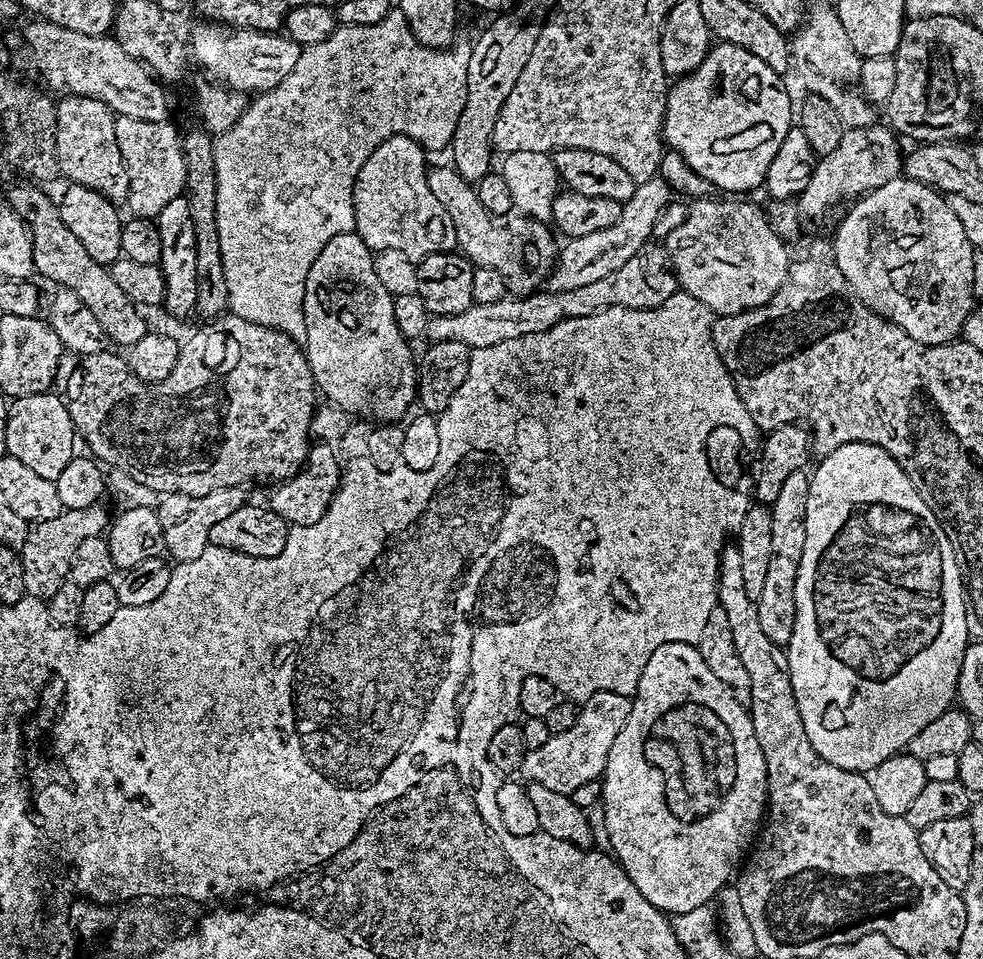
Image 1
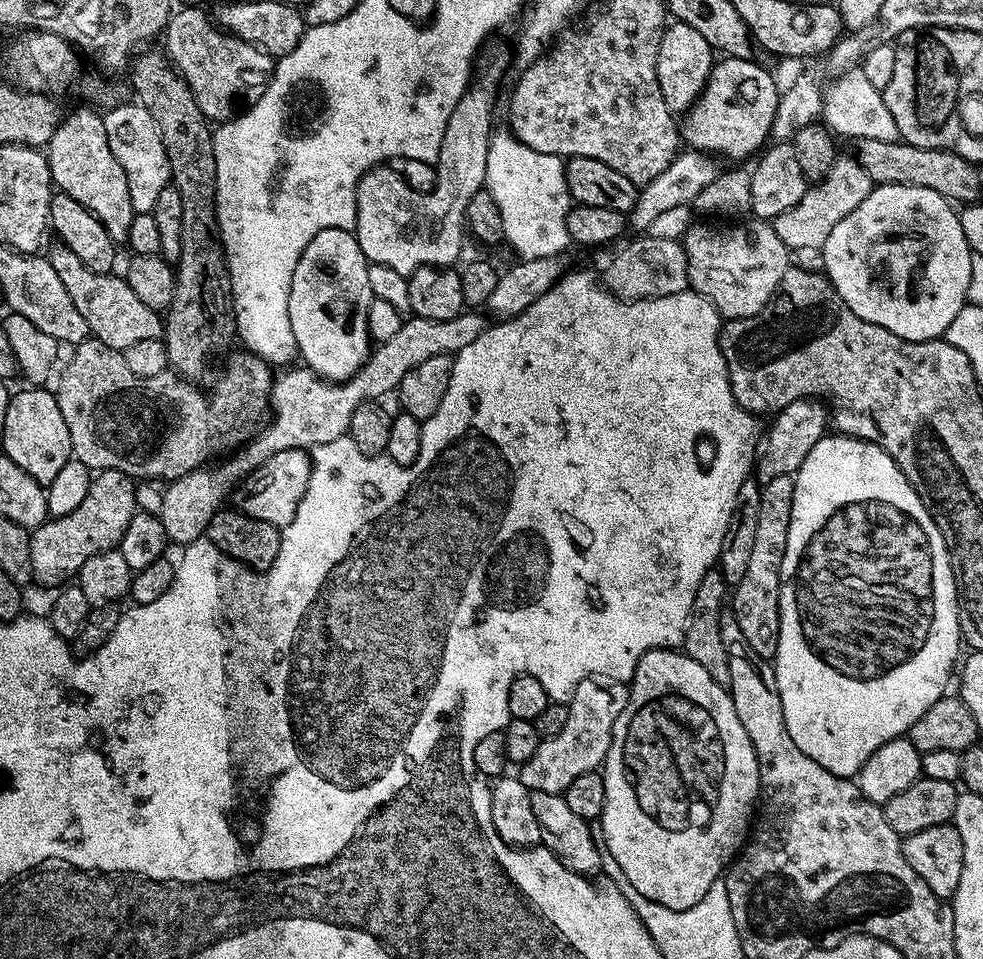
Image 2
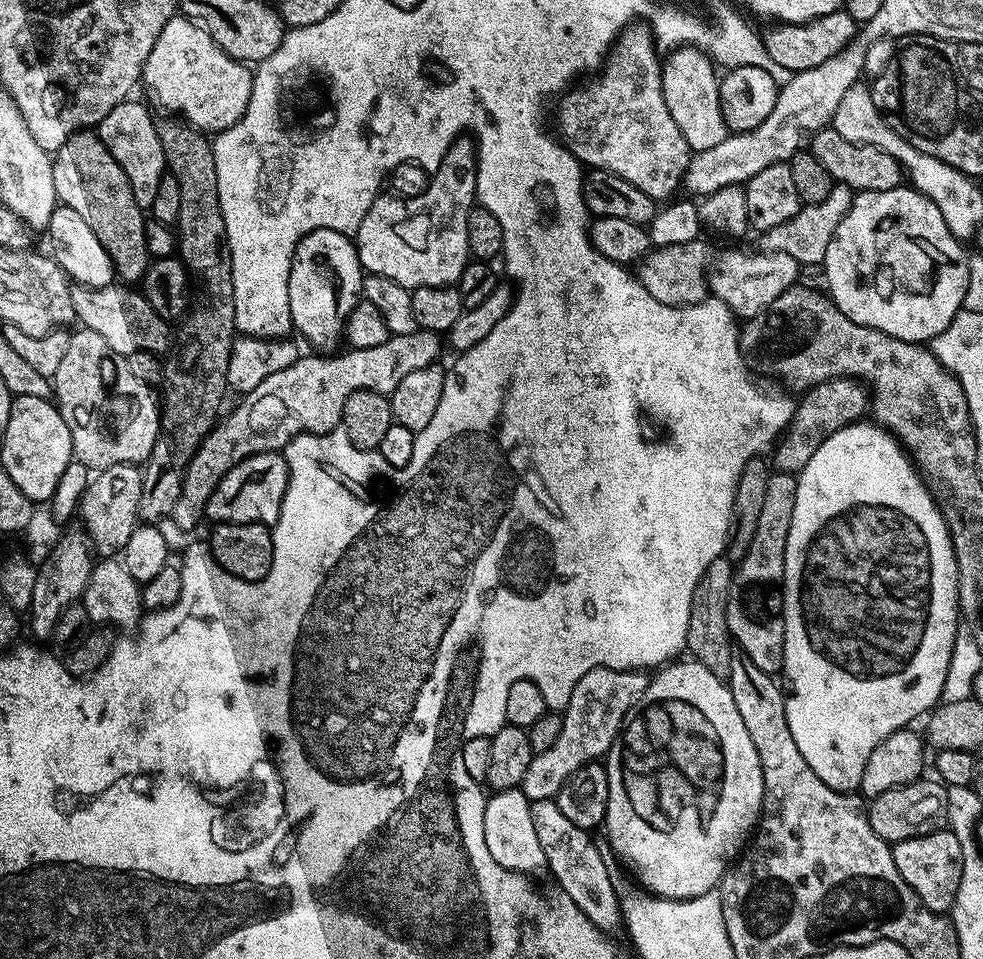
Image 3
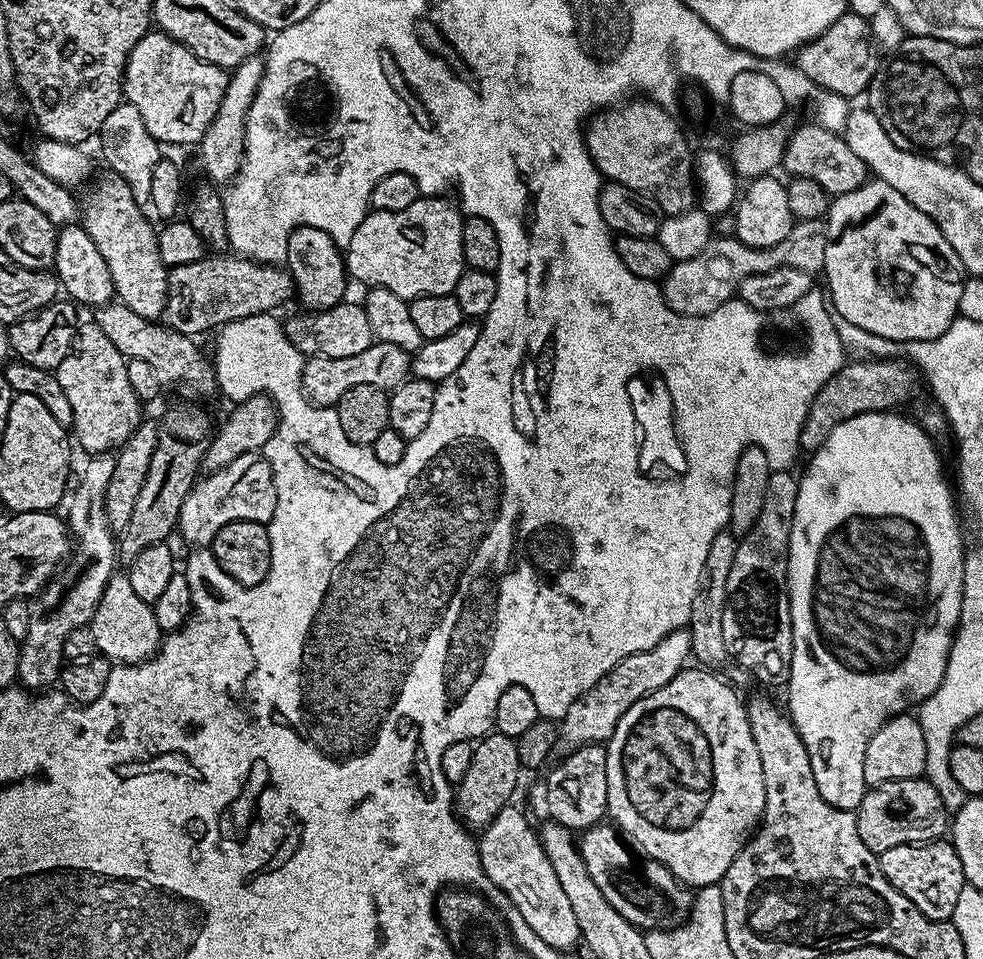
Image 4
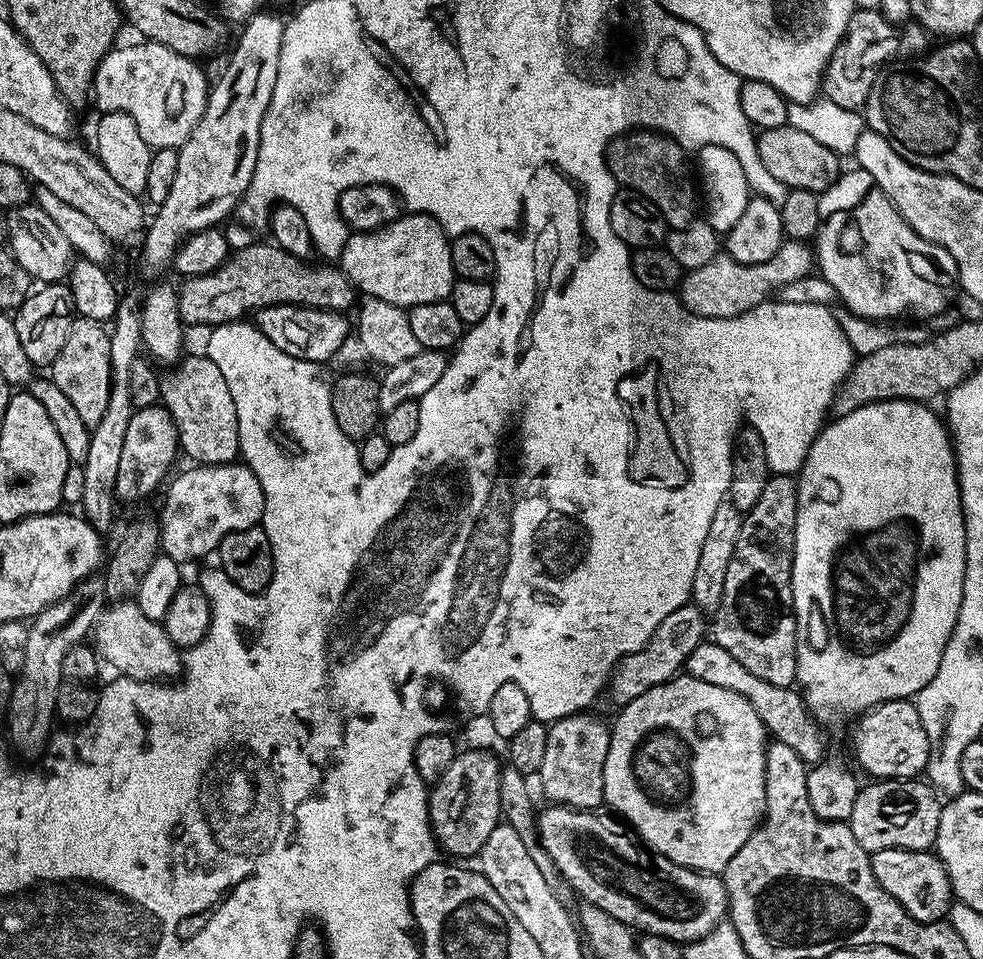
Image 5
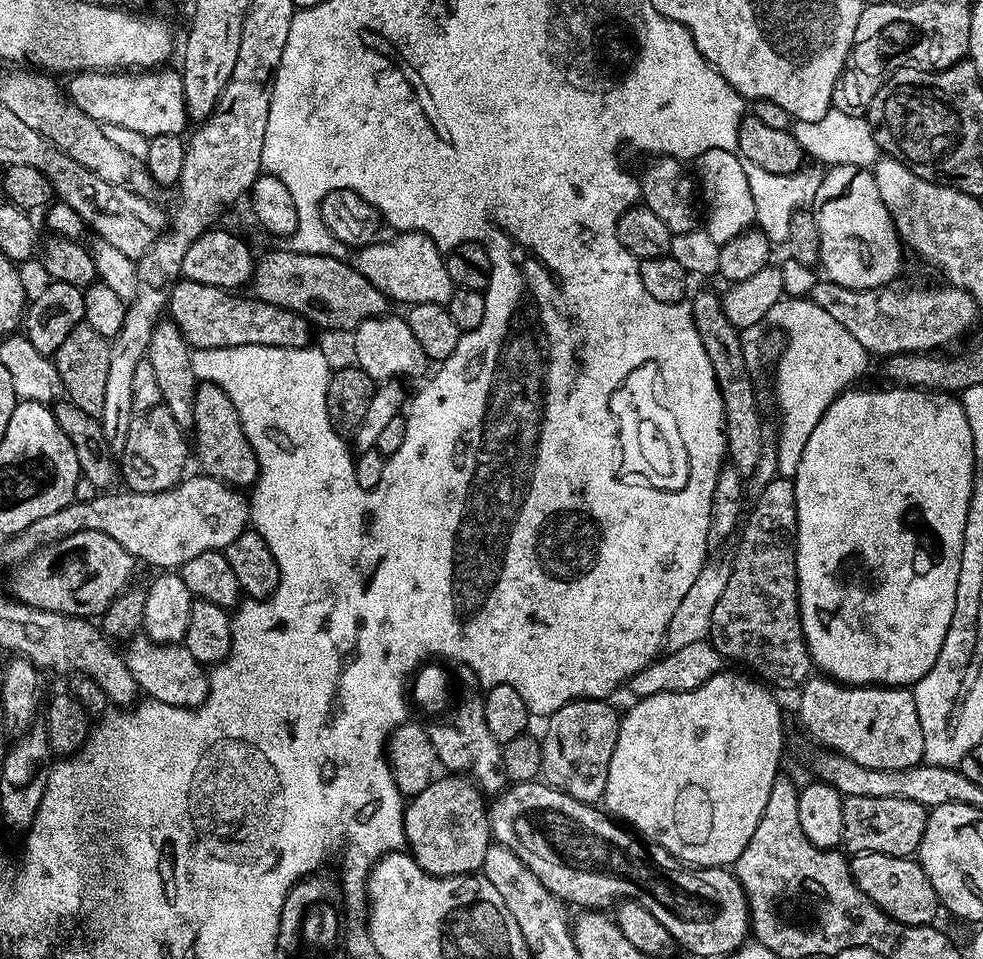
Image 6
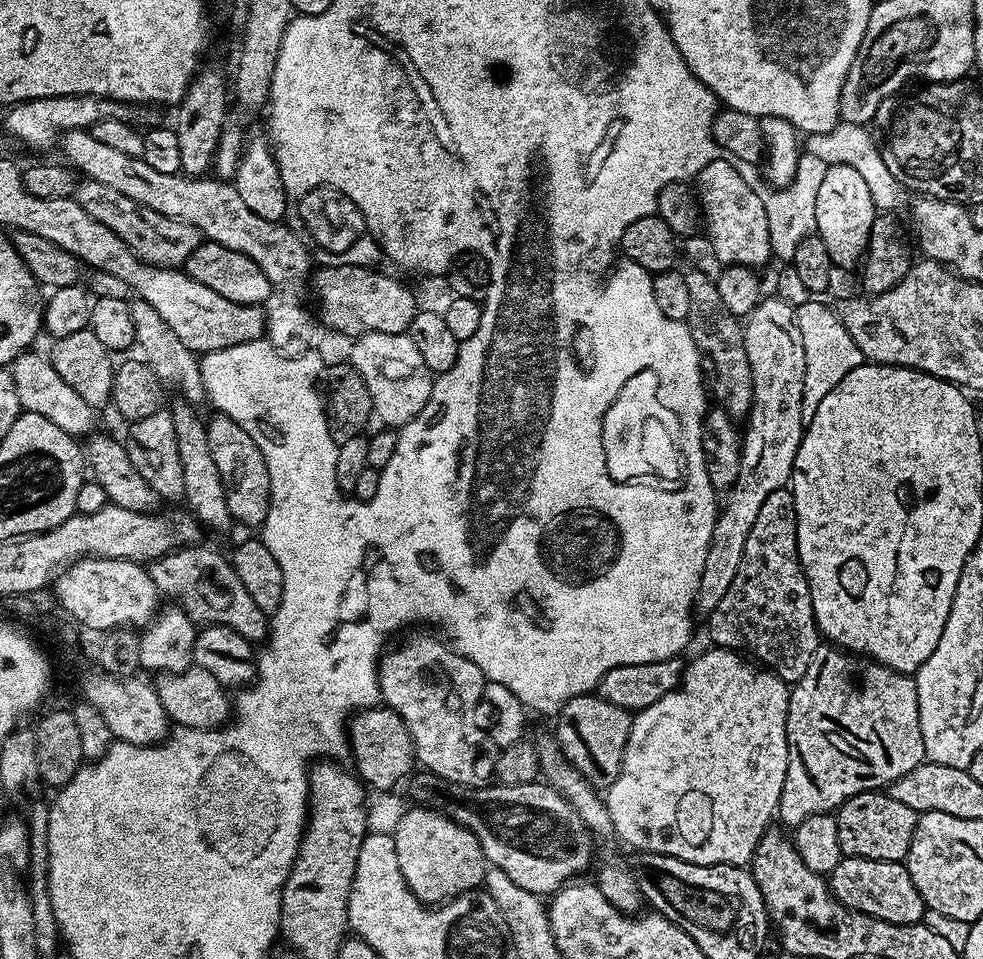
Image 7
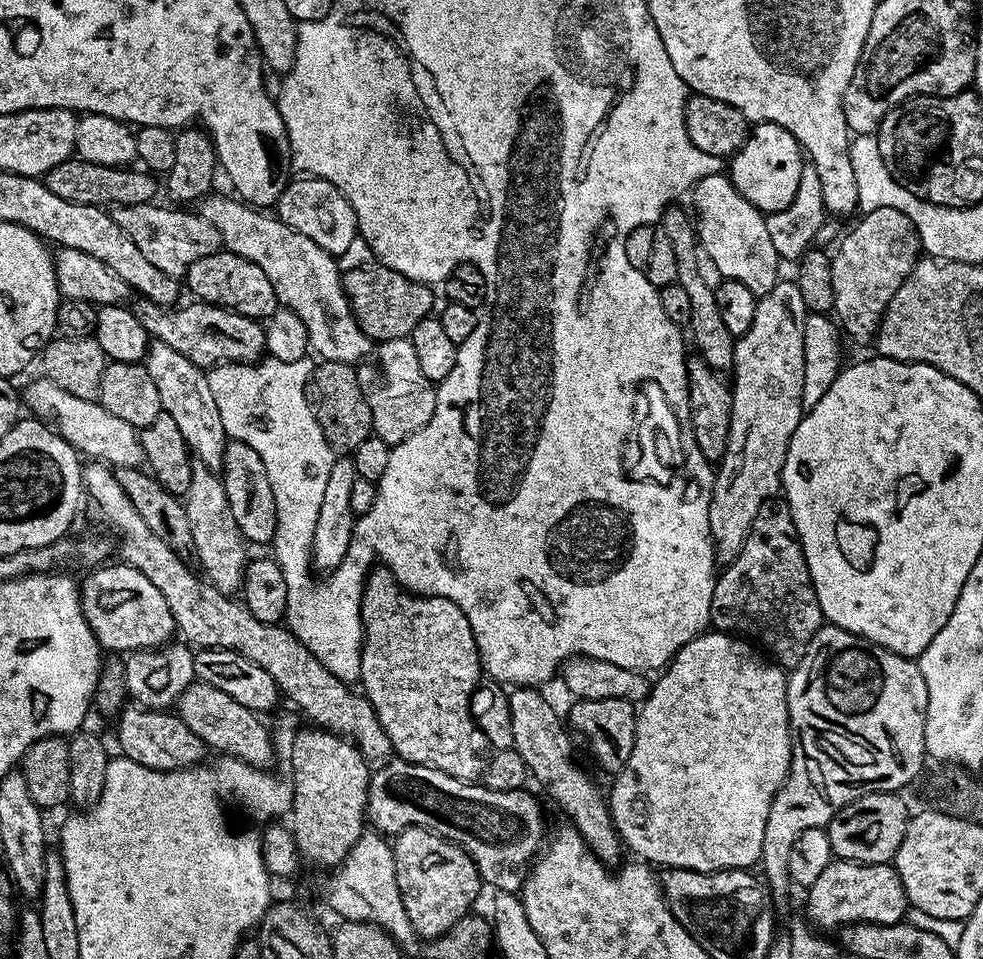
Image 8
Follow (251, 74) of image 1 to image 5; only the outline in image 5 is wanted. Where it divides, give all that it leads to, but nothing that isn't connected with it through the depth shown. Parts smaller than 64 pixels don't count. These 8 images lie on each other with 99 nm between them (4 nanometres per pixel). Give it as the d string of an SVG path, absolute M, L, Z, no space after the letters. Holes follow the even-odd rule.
M139 43L128 44L125 48L116 46L105 54L92 80L91 99L94 104L96 100L101 113L124 112L134 118L134 126L138 126L142 142L152 149L179 150L206 110L210 80L204 77L193 57L178 54L170 50L170 46Z

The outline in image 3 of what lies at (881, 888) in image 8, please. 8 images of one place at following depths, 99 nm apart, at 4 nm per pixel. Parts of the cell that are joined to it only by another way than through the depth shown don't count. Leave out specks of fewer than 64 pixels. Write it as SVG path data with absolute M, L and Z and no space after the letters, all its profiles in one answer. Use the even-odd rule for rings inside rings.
M952 831L931 832L925 836L898 842L892 845L892 857L902 878L930 911L944 914L951 909L952 903L956 901L964 869L962 842Z

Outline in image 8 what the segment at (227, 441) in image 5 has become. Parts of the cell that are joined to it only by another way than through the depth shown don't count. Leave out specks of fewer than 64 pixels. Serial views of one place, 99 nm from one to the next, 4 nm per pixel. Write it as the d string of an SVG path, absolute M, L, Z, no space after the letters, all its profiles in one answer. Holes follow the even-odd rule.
M229 439L224 447L224 467L222 479L226 498L230 498L230 511L238 521L238 530L242 530L245 541L249 545L271 545L276 533L276 507L274 506L274 490L270 490L270 478L266 478L266 462L258 458L258 450L240 440Z

